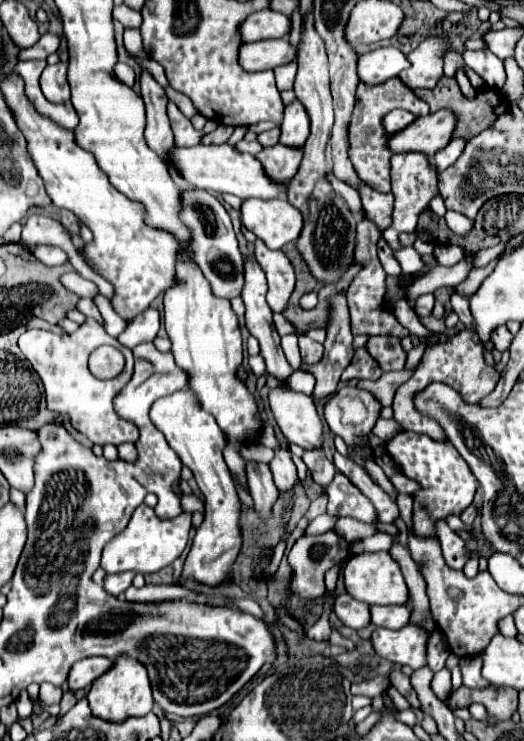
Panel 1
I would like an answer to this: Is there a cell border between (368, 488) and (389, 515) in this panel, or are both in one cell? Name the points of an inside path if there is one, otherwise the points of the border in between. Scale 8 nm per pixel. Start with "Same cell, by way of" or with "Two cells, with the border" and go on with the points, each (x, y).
Same cell, by way of (391, 509)

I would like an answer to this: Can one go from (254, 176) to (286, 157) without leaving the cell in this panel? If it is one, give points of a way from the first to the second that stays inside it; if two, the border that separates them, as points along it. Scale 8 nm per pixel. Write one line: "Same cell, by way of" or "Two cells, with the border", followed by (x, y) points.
Two cells, with the border (254, 155), (256, 161), (259, 161), (261, 163), (261, 166), (263, 166), (265, 174), (271, 180), (273, 180), (273, 182), (279, 184), (288, 183)

